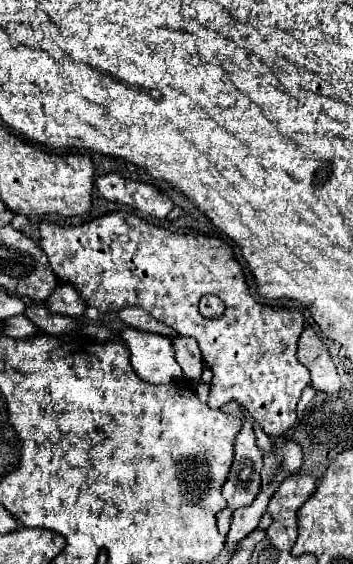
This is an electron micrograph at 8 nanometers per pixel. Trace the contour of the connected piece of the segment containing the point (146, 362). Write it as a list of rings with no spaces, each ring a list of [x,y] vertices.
[[[126,328],[122,332],[122,338],[126,348],[130,350],[130,364],[144,382],[174,384],[184,378],[182,368],[174,360],[170,338],[136,328]]]

